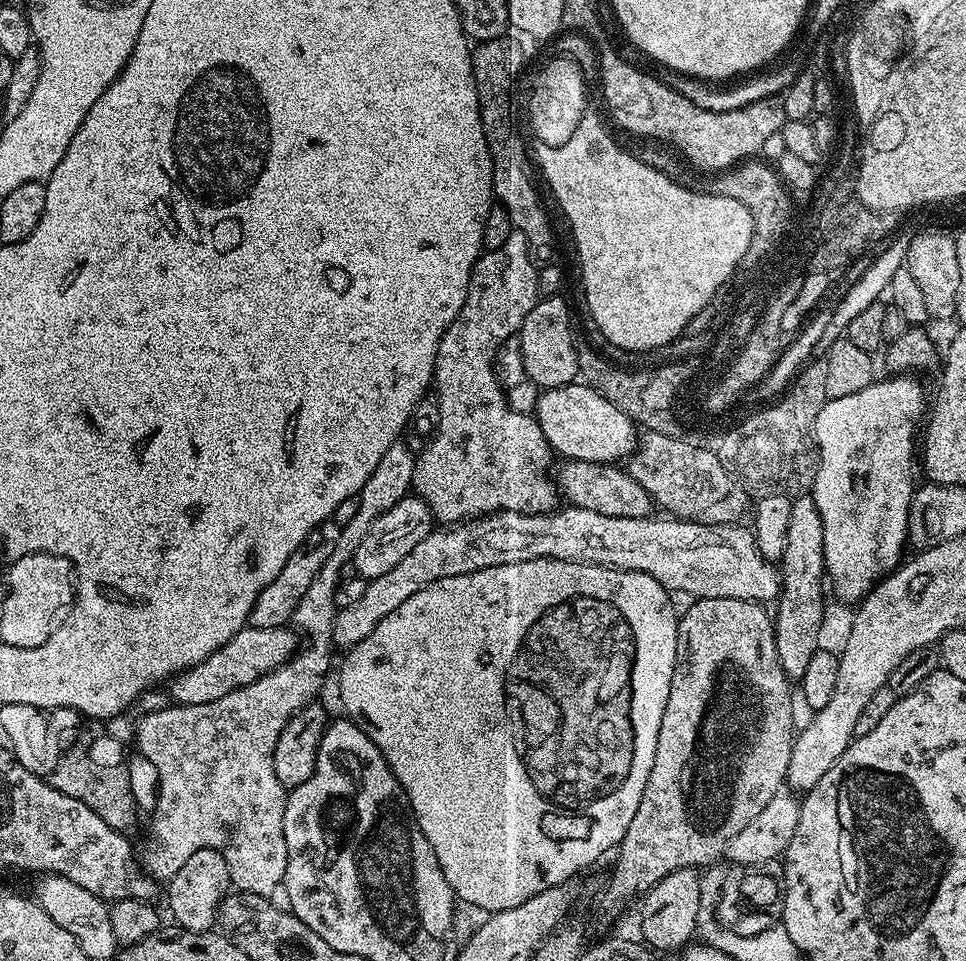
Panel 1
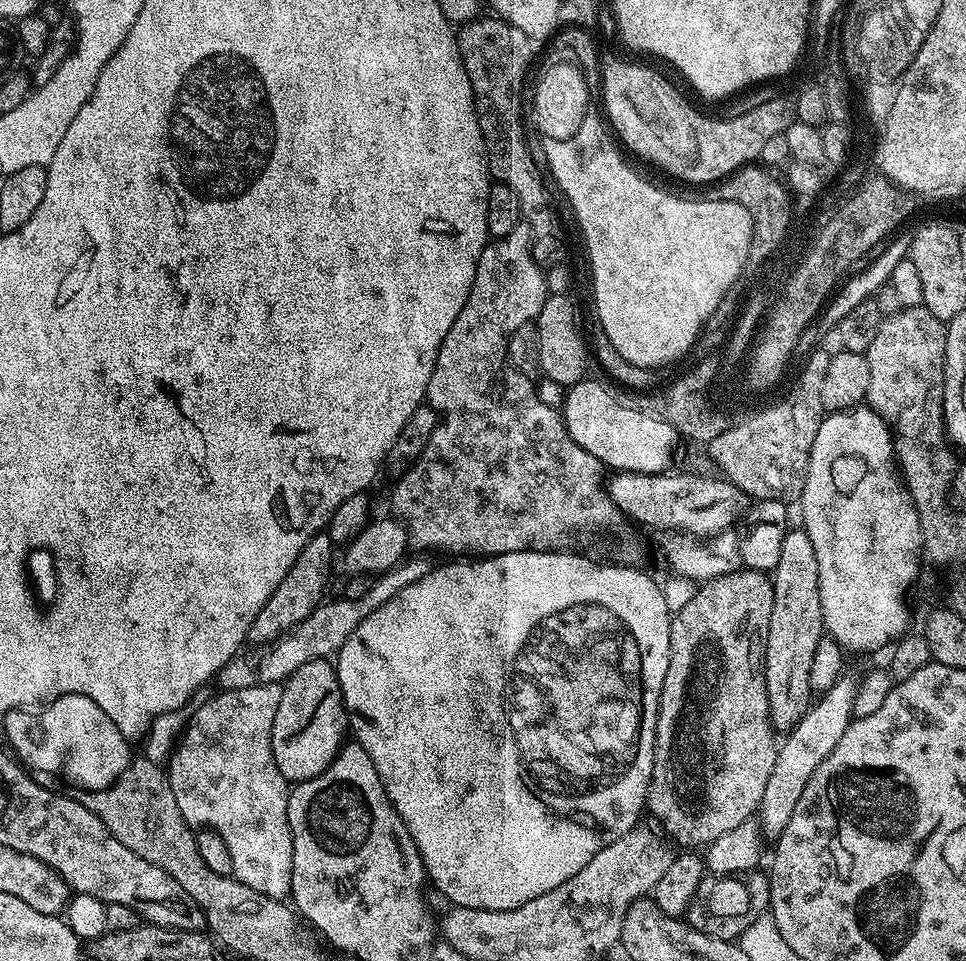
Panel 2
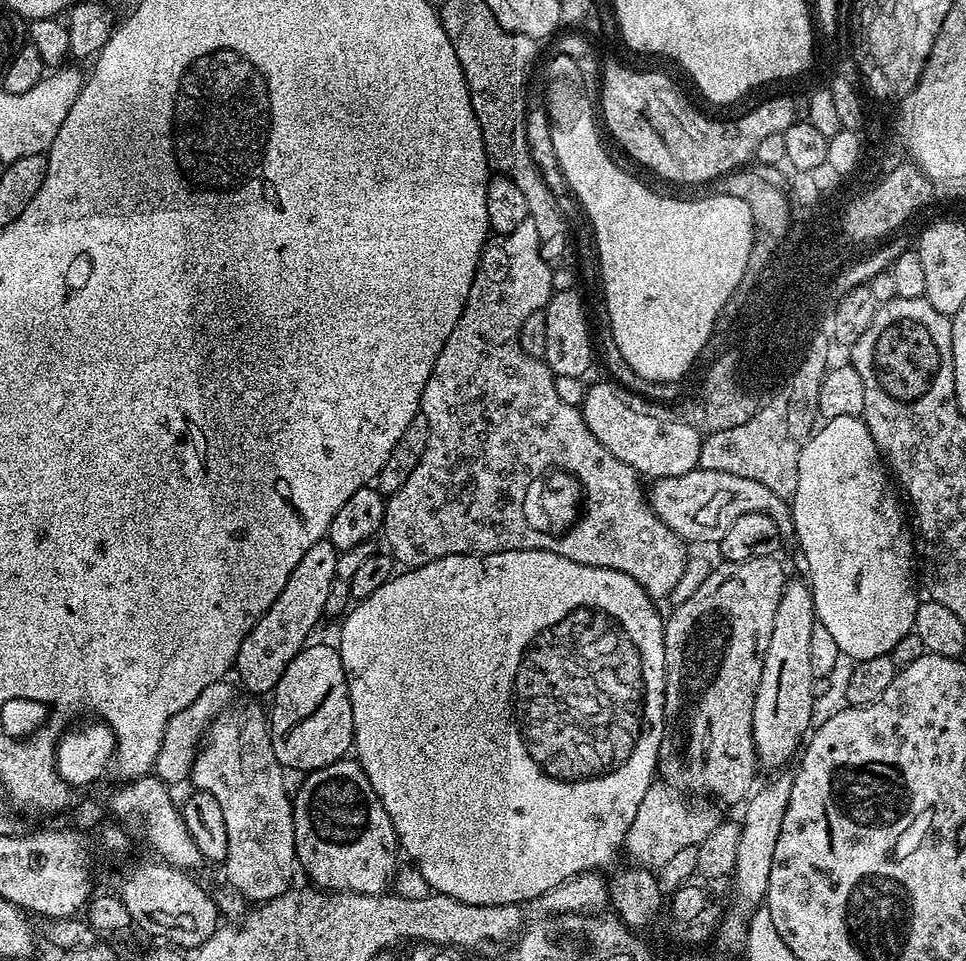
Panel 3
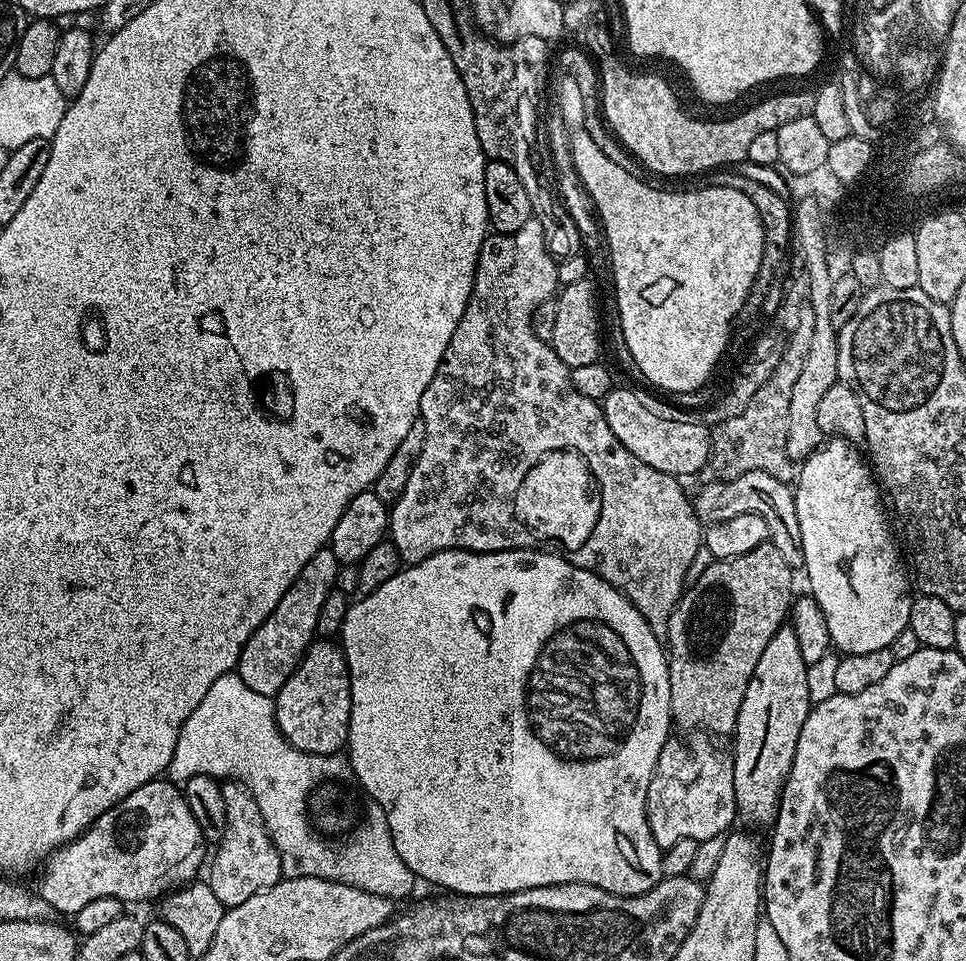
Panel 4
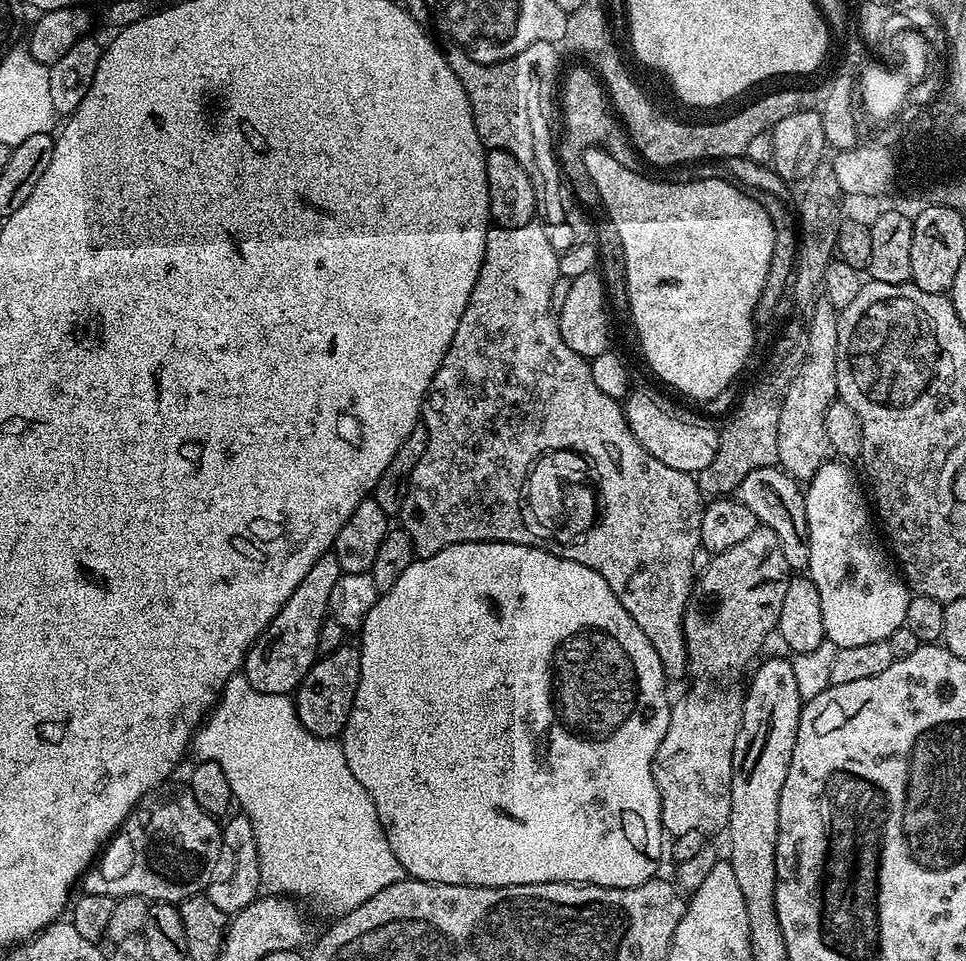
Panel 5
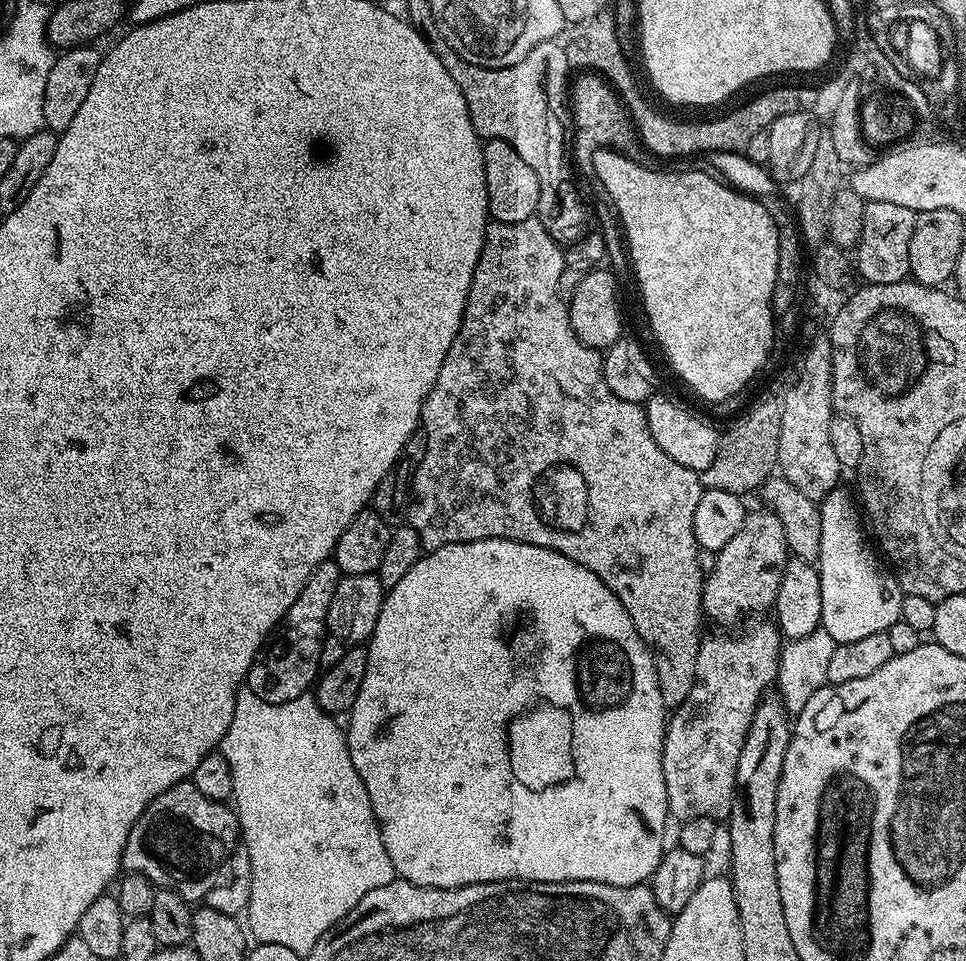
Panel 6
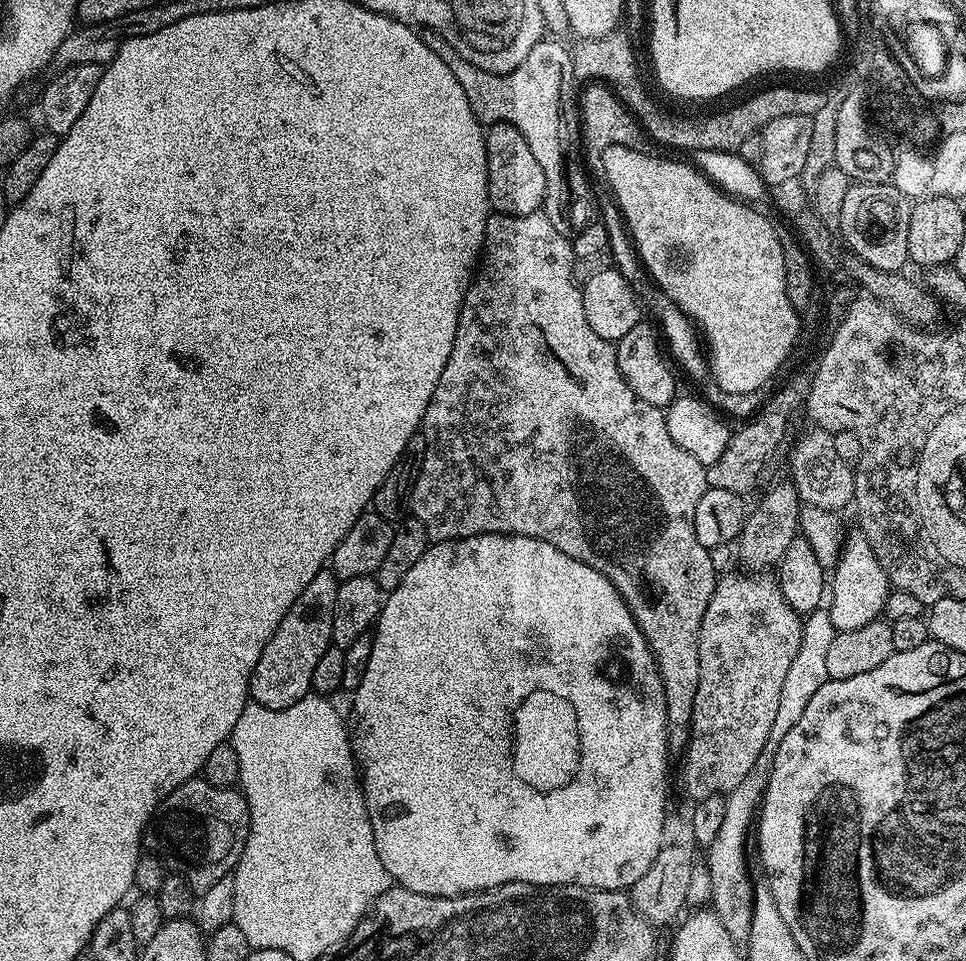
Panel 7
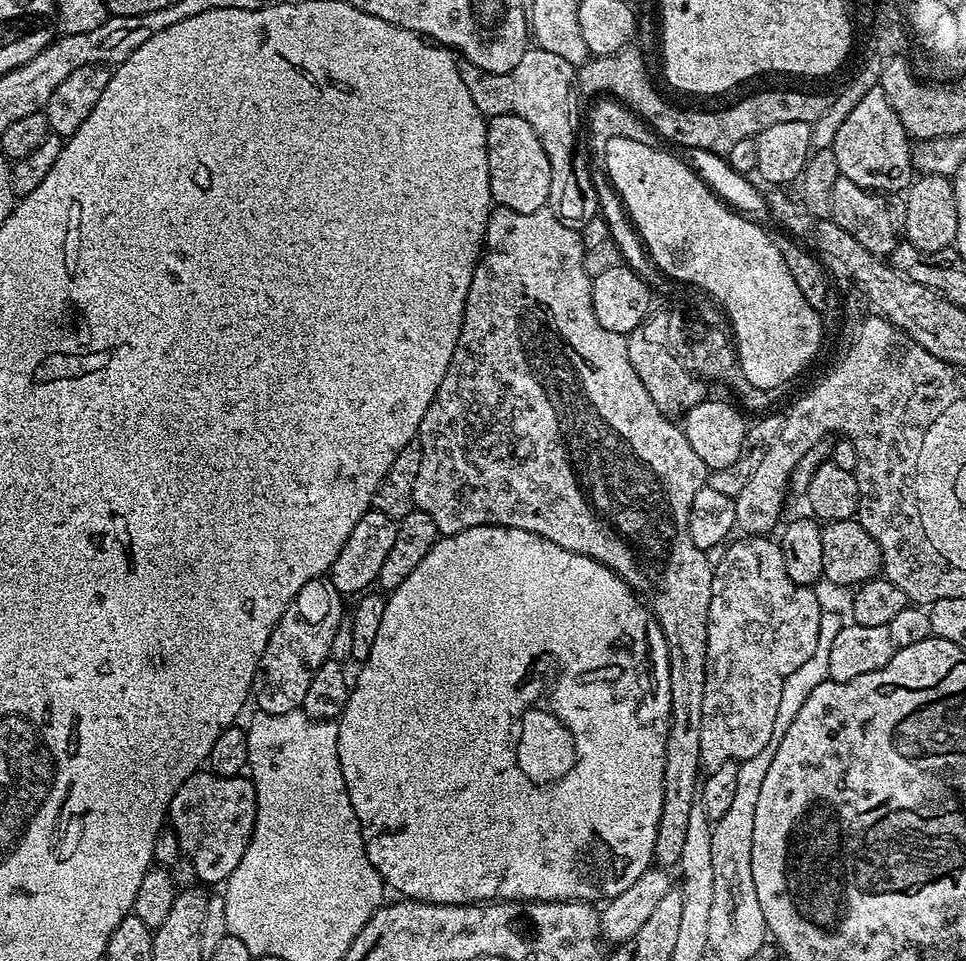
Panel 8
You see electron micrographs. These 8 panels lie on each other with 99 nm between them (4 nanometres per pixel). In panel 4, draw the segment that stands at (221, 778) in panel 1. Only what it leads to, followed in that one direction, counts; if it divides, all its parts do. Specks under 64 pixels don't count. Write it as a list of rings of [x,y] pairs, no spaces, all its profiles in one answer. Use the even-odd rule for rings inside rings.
[[[228,782],[223,785],[226,802],[226,830],[224,840],[215,845],[216,857],[211,857],[206,868],[206,883],[214,890],[214,898],[224,905],[225,909],[254,898],[262,890],[274,886],[282,878],[280,855],[271,838],[268,837],[266,822],[262,820],[262,810],[250,794],[245,784]],[[230,840],[248,840],[245,844],[228,844]]]

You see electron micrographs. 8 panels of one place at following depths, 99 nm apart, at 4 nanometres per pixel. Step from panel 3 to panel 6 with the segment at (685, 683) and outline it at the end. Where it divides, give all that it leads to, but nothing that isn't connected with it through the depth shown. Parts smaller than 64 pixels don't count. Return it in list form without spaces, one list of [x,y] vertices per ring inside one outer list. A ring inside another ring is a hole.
[[[770,510],[749,511],[738,534],[716,553],[716,560],[704,578],[704,616],[716,624],[736,624],[751,612],[773,607],[780,589],[780,579],[790,559],[786,530]]]

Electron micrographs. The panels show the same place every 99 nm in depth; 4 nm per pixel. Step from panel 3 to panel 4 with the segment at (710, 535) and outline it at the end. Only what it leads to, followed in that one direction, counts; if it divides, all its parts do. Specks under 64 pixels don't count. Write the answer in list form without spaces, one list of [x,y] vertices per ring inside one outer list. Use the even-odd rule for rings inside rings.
[[[750,470],[750,474],[742,474],[742,478],[733,480],[713,480],[705,483],[705,488],[694,496],[696,516],[705,525],[724,522],[726,518],[738,518],[738,514],[749,512],[758,514],[758,518],[766,521],[768,539],[786,558],[793,570],[803,569],[802,534],[798,530],[798,510],[793,489],[787,483],[762,470]]]

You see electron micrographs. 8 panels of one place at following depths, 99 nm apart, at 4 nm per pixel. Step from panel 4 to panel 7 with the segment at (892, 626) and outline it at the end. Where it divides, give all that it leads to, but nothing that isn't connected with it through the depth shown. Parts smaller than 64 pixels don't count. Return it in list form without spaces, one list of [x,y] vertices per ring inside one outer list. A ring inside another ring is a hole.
[[[849,531],[844,537],[844,550],[840,553],[840,561],[830,572],[830,595],[826,600],[829,618],[837,632],[858,630],[858,626],[866,626],[881,619],[889,593],[888,575],[886,570],[882,570],[870,542],[863,532]]]

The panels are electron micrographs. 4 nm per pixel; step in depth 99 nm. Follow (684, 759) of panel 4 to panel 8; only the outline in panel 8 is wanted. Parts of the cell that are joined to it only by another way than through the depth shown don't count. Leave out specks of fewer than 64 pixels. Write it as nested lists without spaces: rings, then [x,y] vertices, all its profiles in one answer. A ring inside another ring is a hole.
[[[744,534],[741,540],[733,539],[724,549],[722,562],[714,566],[712,573],[712,593],[710,594],[710,610],[708,611],[708,633],[706,634],[706,694],[702,694],[702,750],[700,762],[705,769],[711,770],[718,766],[726,766],[731,760],[741,762],[754,757],[773,733],[774,718],[777,716],[778,702],[781,701],[782,684],[791,673],[809,661],[818,643],[819,620],[822,613],[820,600],[816,597],[816,588],[806,584],[796,584],[786,574],[782,562],[782,550],[768,541],[764,534]]]

